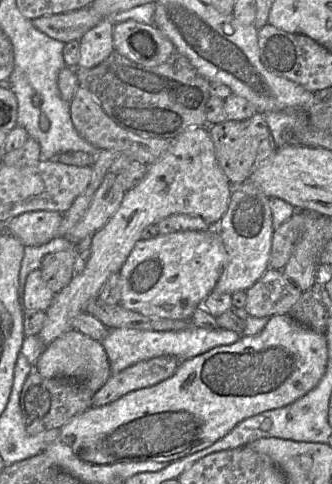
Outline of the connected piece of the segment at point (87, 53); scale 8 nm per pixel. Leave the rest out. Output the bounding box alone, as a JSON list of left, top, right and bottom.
[78,17,115,67]

